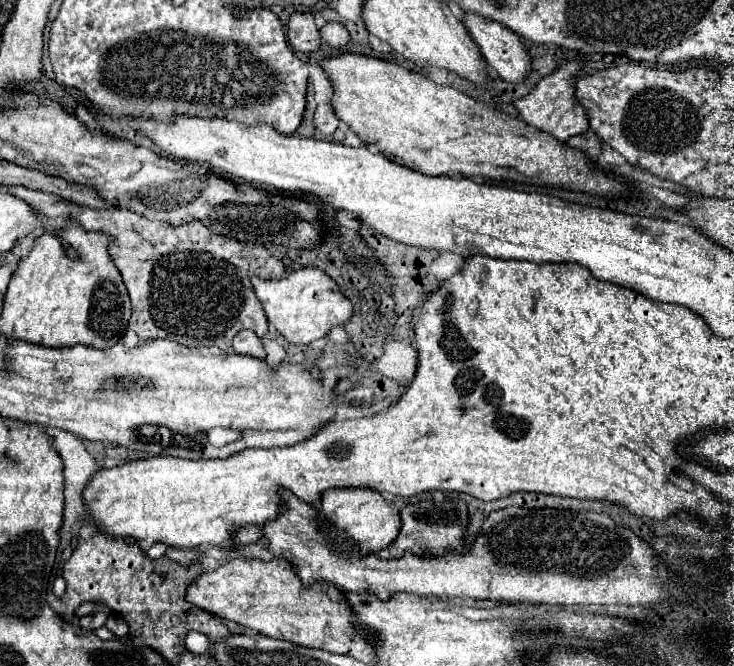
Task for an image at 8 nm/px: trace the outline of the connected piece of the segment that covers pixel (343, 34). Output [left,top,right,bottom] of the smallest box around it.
[320,22,350,48]

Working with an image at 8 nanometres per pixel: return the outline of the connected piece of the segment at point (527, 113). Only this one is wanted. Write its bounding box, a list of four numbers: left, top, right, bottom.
[514,60,590,142]

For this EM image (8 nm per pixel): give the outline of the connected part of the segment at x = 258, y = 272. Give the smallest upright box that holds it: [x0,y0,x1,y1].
[4,186,284,352]

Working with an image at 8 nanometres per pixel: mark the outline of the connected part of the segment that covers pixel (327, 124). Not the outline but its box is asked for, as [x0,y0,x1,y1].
[314,102,338,138]

